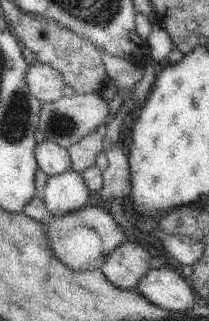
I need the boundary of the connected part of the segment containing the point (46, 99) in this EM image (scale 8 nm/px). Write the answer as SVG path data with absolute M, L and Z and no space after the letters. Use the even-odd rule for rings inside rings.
M40 61L32 66L28 65L26 84L32 96L38 98L42 104L52 104L55 100L62 98L66 87L63 74L52 68L50 64L42 64Z

